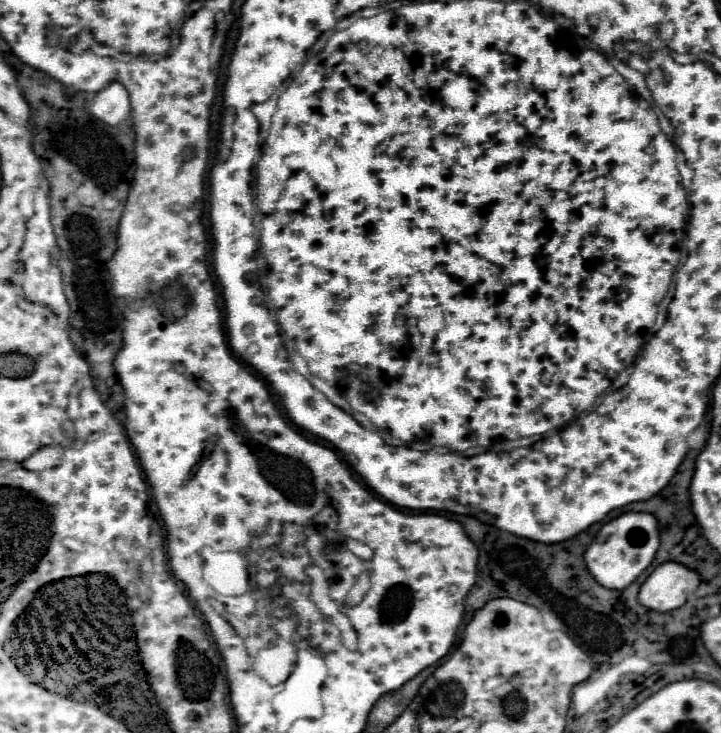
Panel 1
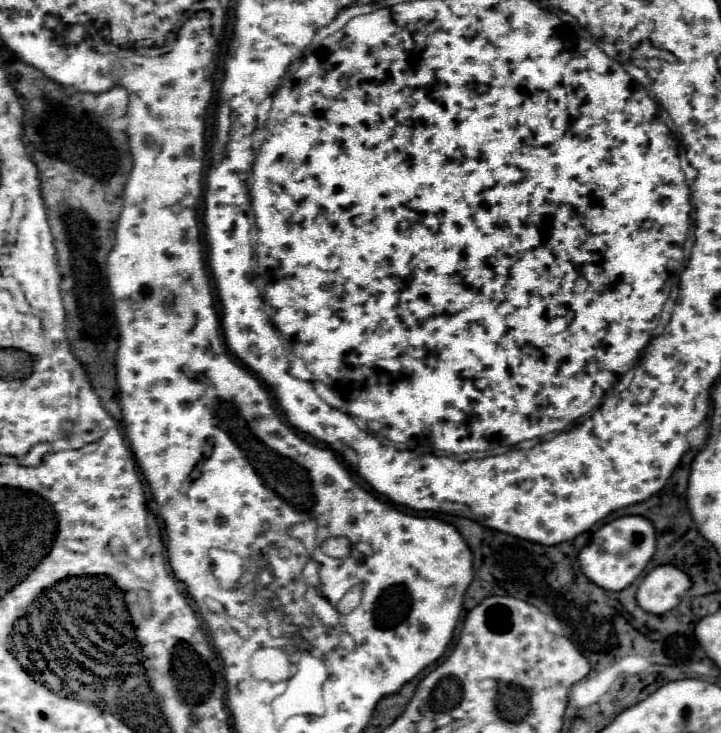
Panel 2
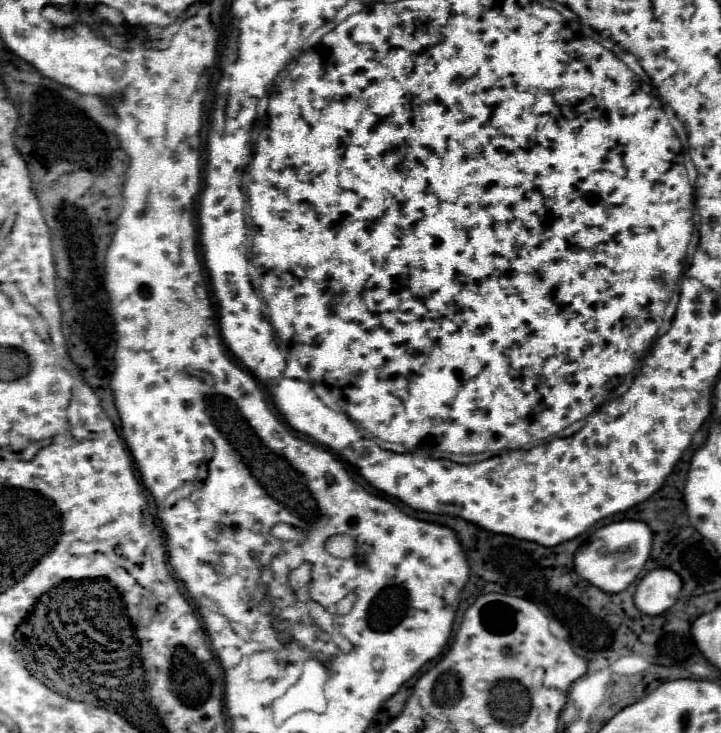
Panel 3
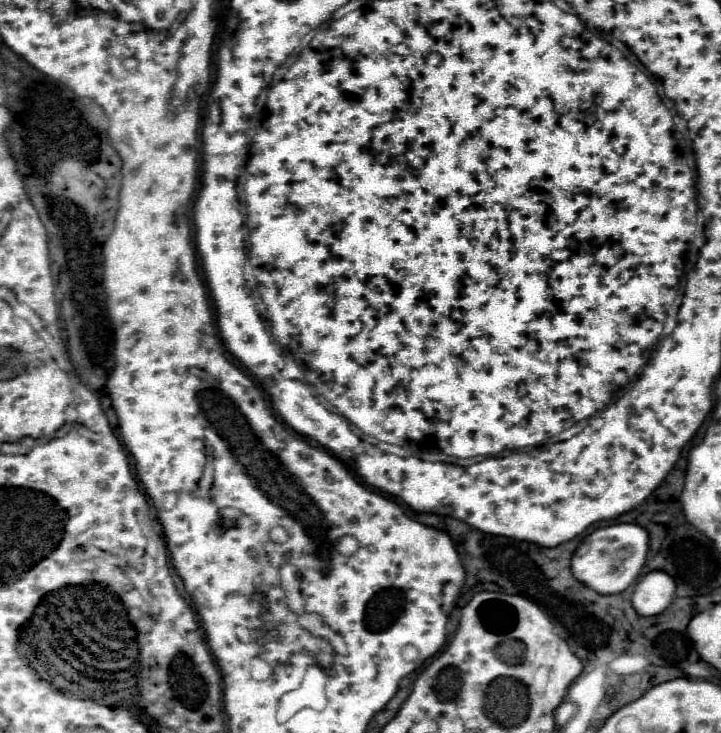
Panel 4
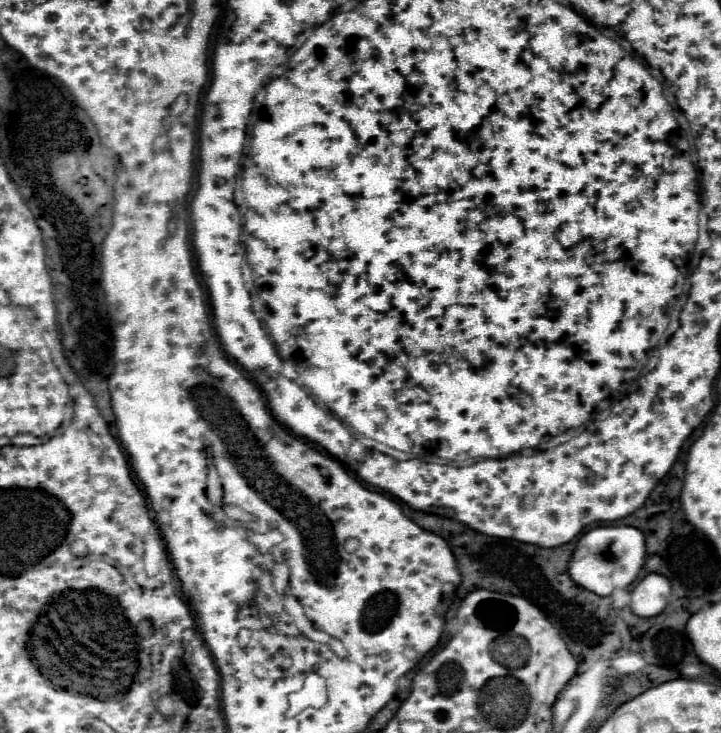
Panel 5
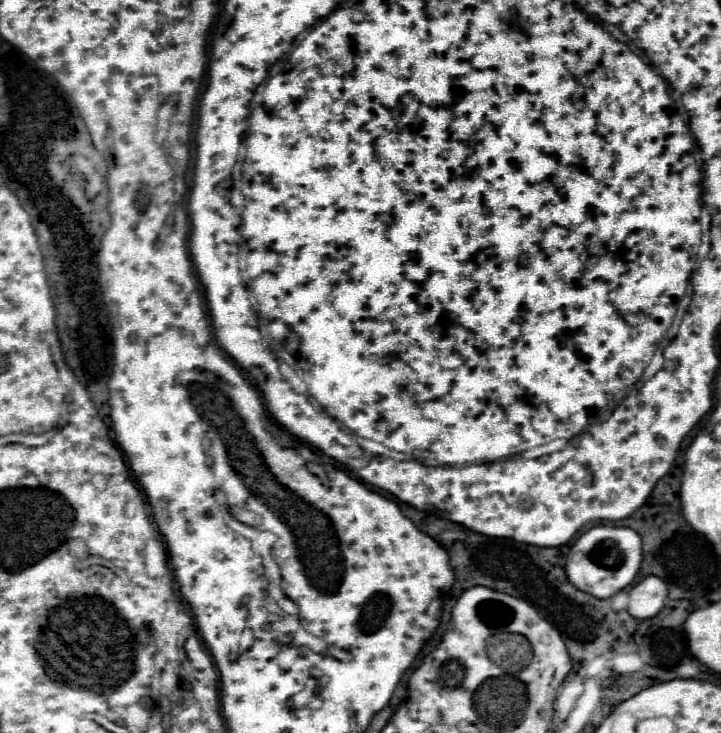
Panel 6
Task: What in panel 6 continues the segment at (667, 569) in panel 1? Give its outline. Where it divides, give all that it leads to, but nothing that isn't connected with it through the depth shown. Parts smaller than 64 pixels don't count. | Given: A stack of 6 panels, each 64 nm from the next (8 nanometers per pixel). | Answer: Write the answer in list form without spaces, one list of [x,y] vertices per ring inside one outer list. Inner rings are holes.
[[[648,576],[630,590],[628,612],[640,620],[652,618],[662,610],[666,596],[668,596],[666,584],[658,576]]]

